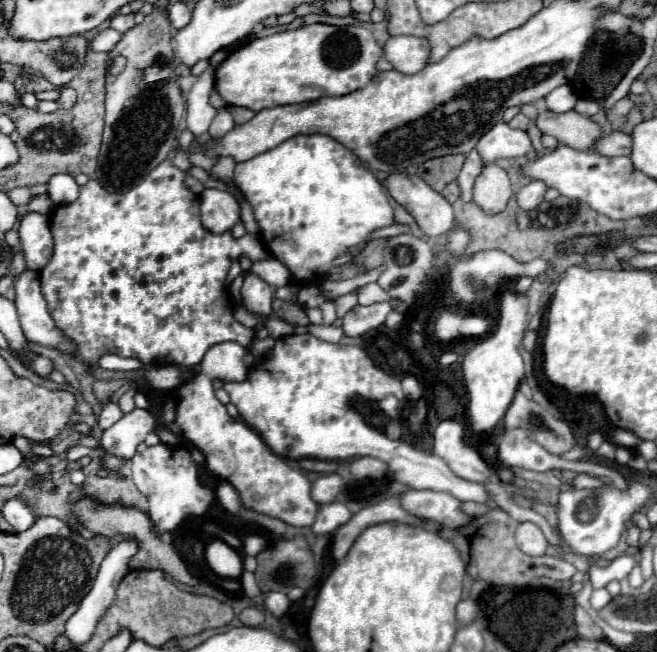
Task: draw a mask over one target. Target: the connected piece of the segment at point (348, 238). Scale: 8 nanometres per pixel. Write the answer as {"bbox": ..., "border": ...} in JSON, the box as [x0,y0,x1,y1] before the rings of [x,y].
{"bbox":[234,136,392,284],"border":[[[294,136],[248,162],[236,164],[234,184],[254,208],[264,246],[286,264],[296,284],[310,284],[314,274],[330,274],[340,268],[344,272],[336,280],[356,276],[358,266],[332,266],[332,258],[346,248],[362,248],[372,230],[392,224],[392,206],[384,186],[330,136]]]}

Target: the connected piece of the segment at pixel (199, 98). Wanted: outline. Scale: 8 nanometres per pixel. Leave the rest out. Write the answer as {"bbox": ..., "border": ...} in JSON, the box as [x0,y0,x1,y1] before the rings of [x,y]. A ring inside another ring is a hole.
{"bbox":[188,66,216,136],"border":[[[208,66],[188,94],[188,128],[192,130],[194,136],[208,132],[208,126],[216,114],[216,110],[210,106],[212,88],[214,88],[214,68]]]}

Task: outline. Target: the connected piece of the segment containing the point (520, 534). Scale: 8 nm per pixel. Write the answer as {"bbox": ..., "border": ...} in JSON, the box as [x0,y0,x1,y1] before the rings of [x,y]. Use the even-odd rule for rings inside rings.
{"bbox":[516,522,548,556],"border":[[[522,522],[518,526],[516,542],[520,544],[520,550],[530,556],[544,556],[548,548],[548,540],[544,538],[542,530],[532,522]]]}

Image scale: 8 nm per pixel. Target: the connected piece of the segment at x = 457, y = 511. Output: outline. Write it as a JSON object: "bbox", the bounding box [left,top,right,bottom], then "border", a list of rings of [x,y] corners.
{"bbox":[400,490,470,528],"border":[[[406,490],[400,496],[400,504],[412,516],[434,520],[442,528],[458,528],[470,522],[470,516],[462,510],[462,502],[446,492]]]}

